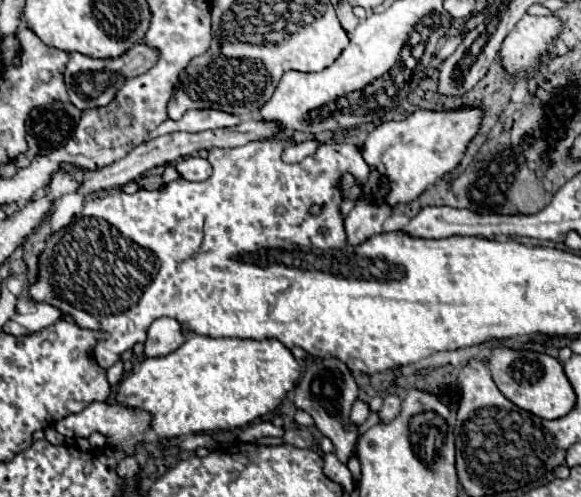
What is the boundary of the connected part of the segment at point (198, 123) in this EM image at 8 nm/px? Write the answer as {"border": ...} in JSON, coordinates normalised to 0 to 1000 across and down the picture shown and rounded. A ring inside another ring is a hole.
{"border":[[[361,219],[361,223],[324,223],[310,243],[286,239],[279,252],[272,252],[258,268],[258,276],[299,268],[299,264],[341,268],[341,264],[358,264],[358,260],[372,260],[372,256],[399,256],[399,247],[413,247],[413,235],[386,227],[386,223],[368,223],[368,219]]]}

